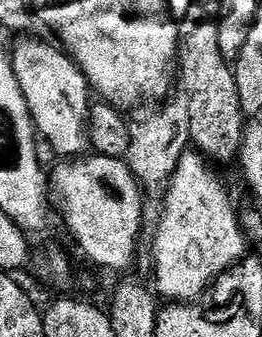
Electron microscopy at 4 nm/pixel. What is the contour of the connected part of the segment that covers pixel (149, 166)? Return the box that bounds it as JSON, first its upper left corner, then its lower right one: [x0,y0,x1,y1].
[127,97,191,192]

